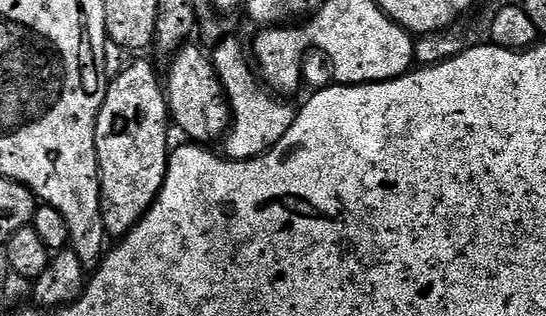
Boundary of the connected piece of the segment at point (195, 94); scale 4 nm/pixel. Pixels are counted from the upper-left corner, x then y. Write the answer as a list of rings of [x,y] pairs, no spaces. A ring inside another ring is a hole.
[[[194,43],[185,44],[169,61],[170,77],[164,80],[166,104],[170,108],[173,127],[178,127],[190,139],[187,141],[198,146],[210,146],[213,140],[221,141],[230,131],[230,100],[214,69],[211,53]]]

